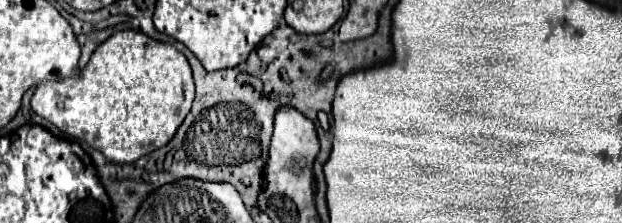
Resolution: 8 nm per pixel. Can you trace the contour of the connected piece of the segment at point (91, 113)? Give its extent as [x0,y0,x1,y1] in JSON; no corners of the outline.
[31,30,195,164]

